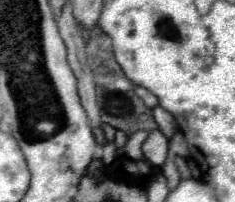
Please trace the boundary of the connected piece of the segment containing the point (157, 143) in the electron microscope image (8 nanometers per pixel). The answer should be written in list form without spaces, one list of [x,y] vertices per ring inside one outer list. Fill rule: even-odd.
[[[153,130],[149,138],[143,142],[143,156],[153,164],[153,166],[163,166],[169,150],[169,138],[161,130]]]

